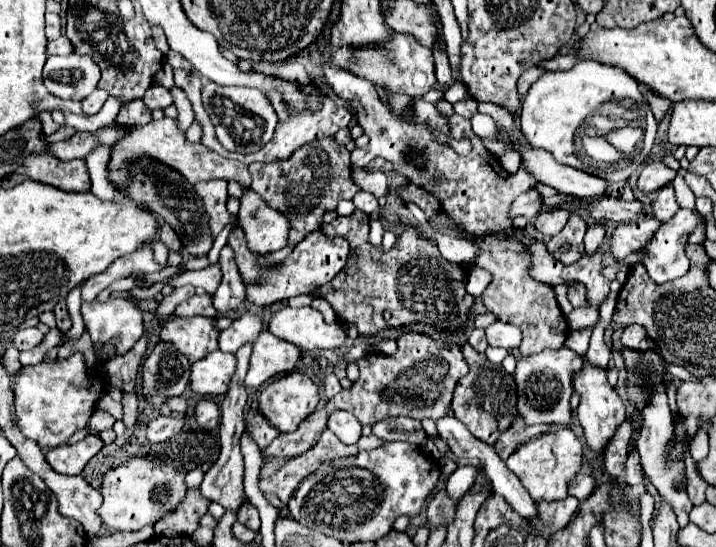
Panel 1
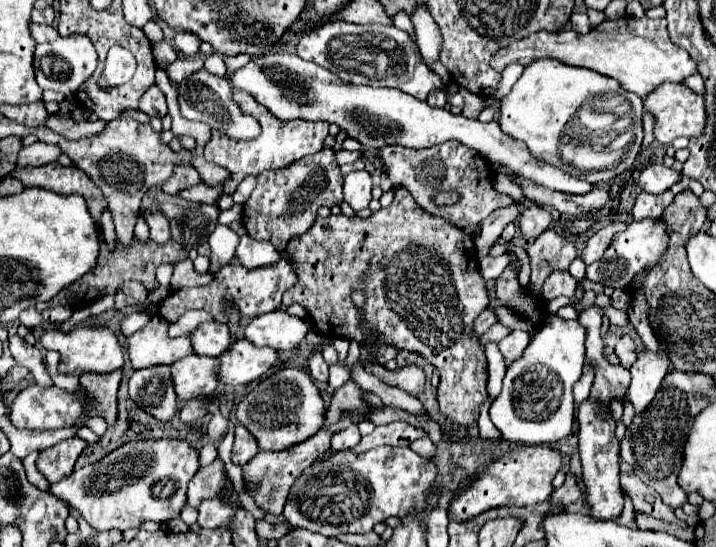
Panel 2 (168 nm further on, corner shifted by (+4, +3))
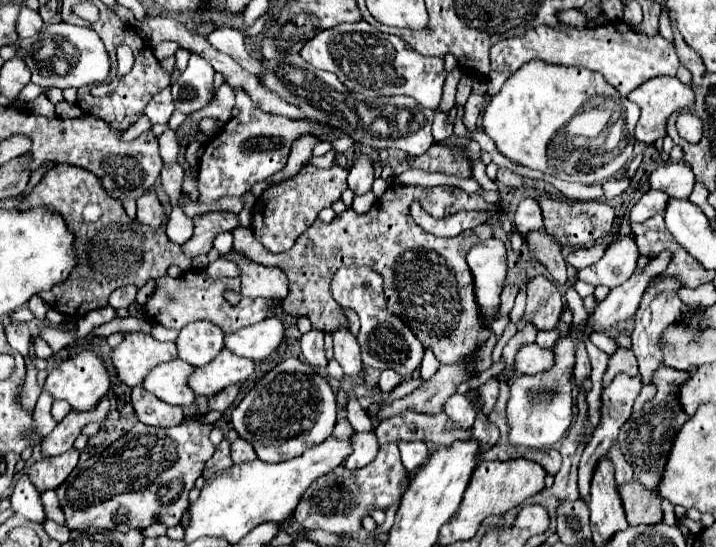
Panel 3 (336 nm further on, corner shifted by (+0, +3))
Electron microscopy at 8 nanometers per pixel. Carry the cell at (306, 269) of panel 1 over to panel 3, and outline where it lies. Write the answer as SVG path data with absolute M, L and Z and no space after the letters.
M196 270L184 272L180 278L164 276L158 280L158 288L156 288L154 296L148 300L146 312L152 320L160 322L166 328L180 330L188 322L210 320L216 326L220 326L226 334L232 334L244 326L250 326L250 324L256 324L256 322L268 318L270 312L282 304L282 300L278 300L278 298L272 298L272 300L268 300L268 298L256 298L256 300L240 298L240 302L232 306L224 296L226 290L240 292L240 280L238 278L220 278L220 280L208 280L206 278L204 280L204 276L200 276Z

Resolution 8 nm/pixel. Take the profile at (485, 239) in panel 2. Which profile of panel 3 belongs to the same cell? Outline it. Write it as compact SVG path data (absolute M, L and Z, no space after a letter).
M490 238L480 244L476 244L468 252L468 266L474 276L476 284L476 300L480 300L480 310L484 310L484 318L492 320L492 312L496 312L498 302L500 302L500 292L504 288L504 278L506 278L506 248L504 242Z

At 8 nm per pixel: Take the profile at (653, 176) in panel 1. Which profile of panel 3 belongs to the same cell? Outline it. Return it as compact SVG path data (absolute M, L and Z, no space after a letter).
M670 162L650 174L650 188L666 192L670 198L688 198L694 188L694 174L684 162Z

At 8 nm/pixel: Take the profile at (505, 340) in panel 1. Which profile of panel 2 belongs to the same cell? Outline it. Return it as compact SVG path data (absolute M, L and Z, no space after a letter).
M514 330L510 336L506 336L504 340L498 342L500 352L504 354L506 364L516 362L522 356L522 352L524 352L524 348L528 344L530 344L530 334L528 332L522 332L522 330Z

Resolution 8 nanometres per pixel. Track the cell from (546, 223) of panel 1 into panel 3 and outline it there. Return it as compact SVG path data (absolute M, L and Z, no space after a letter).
M526 198L518 204L518 210L514 214L514 226L520 234L528 234L534 230L542 230L542 210L540 204L532 198Z

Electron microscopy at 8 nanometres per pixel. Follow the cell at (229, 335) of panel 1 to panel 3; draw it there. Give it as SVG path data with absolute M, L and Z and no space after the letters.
M206 320L186 324L176 340L178 356L188 364L200 368L224 348L224 336L226 334L216 328L216 324L210 324Z

